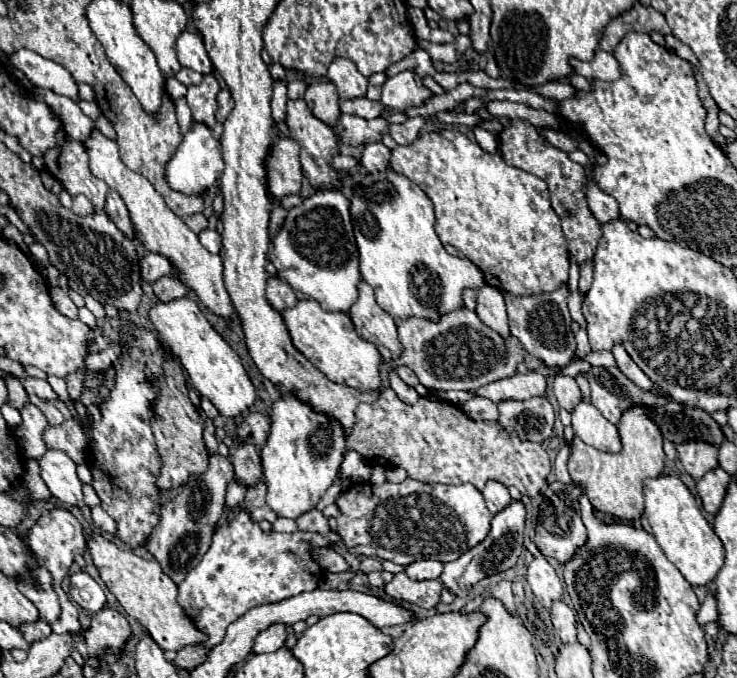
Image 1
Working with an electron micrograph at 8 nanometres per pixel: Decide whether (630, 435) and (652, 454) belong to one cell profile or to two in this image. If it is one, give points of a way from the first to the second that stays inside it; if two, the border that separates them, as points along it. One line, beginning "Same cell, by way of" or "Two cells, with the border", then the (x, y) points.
Same cell, by way of (641, 444)

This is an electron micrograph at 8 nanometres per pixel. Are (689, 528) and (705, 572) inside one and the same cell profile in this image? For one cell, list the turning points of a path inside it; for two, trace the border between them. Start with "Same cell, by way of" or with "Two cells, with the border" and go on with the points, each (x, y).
Same cell, by way of (701, 550)

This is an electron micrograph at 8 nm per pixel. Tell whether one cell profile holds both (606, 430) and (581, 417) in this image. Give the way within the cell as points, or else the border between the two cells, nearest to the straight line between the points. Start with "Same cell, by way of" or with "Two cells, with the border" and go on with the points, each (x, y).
Same cell, by way of (591, 427)

